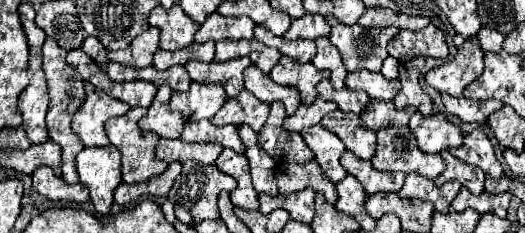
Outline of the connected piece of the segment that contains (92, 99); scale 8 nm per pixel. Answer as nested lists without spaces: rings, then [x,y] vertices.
[[[85,83],[85,91],[87,91],[85,103],[81,105],[79,113],[71,121],[73,133],[83,141],[85,147],[109,145],[109,139],[103,127],[105,121],[127,113],[131,107],[119,99],[109,97],[107,93],[103,93],[91,83]]]

